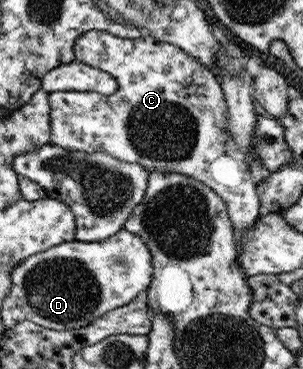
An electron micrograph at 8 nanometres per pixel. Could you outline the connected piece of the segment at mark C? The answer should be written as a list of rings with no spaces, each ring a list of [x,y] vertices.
[[[90,30],[87,33],[81,34],[81,36],[77,38],[75,55],[77,61],[92,66],[93,68],[98,68],[103,72],[108,72],[116,80],[118,87],[117,90],[110,95],[99,94],[97,91],[61,91],[49,93],[48,98],[51,100],[51,142],[69,150],[85,151],[88,153],[94,153],[97,151],[109,153],[116,159],[121,159],[123,162],[140,164],[149,170],[149,172],[174,172],[186,174],[190,177],[199,179],[216,191],[216,193],[227,203],[228,215],[231,219],[231,224],[235,227],[236,242],[240,243],[241,240],[243,240],[243,236],[249,232],[249,229],[253,229],[255,222],[257,222],[257,218],[261,218],[261,203],[256,183],[251,180],[249,160],[246,158],[244,152],[240,150],[240,146],[236,143],[232,134],[228,131],[228,103],[220,79],[217,78],[217,76],[214,75],[204,63],[199,62],[189,53],[181,50],[181,47],[169,44],[168,42],[163,42],[148,33],[146,33],[145,36],[136,39],[126,39],[113,36],[112,34],[100,30]]]

